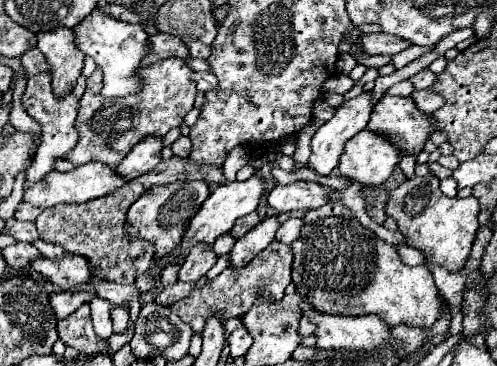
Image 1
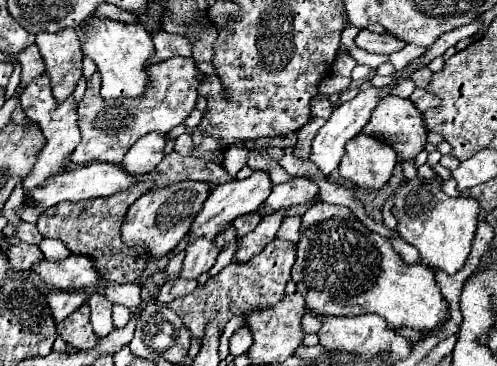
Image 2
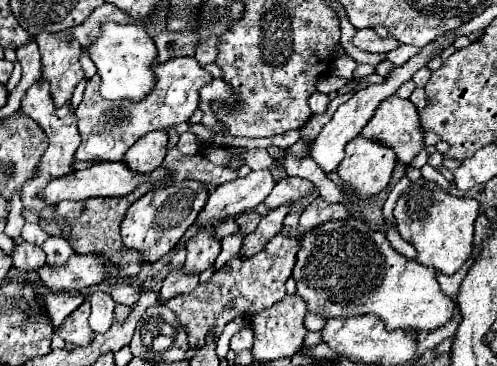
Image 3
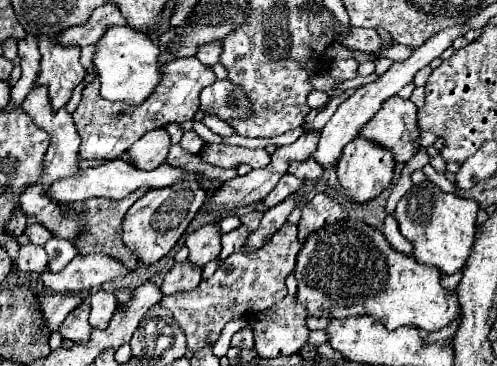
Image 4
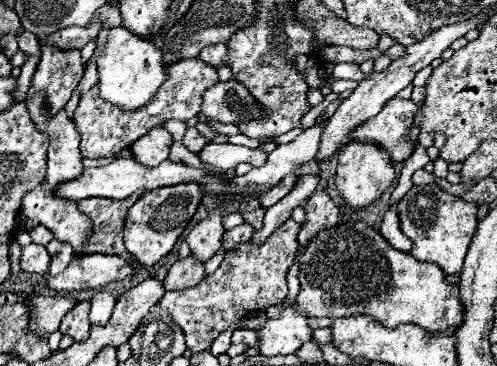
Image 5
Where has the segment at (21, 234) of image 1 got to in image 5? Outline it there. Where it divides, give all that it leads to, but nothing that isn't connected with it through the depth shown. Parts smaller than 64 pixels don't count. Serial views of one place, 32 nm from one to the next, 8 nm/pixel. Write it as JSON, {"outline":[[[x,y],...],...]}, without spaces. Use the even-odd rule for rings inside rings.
{"outline":[[[34,226],[32,230],[30,230],[30,236],[32,236],[32,242],[34,244],[48,244],[54,236],[52,236],[52,232],[48,232],[48,228],[44,228],[44,226]]]}

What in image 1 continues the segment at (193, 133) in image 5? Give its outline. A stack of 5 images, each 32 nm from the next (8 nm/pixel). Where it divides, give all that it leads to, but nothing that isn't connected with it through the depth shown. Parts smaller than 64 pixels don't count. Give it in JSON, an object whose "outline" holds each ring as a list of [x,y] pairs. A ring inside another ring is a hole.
{"outline":[[[180,136],[174,144],[172,144],[172,154],[178,158],[188,158],[188,152],[192,148],[192,142],[186,136]]]}

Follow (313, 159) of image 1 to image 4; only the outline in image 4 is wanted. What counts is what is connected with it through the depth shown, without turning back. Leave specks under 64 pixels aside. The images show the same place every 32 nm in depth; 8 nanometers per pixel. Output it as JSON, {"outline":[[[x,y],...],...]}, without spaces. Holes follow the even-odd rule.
{"outline":[[[464,26],[448,28],[448,32],[438,32],[436,36],[432,36],[432,40],[428,40],[428,44],[422,44],[420,48],[414,48],[414,54],[412,54],[408,60],[404,60],[404,62],[400,62],[400,64],[392,64],[392,68],[390,68],[386,74],[382,74],[380,80],[356,88],[356,92],[354,92],[346,102],[342,102],[342,104],[338,106],[338,110],[336,110],[334,116],[332,116],[332,120],[322,128],[320,140],[318,140],[318,144],[316,144],[316,152],[312,154],[312,158],[314,158],[324,170],[336,166],[338,160],[340,160],[340,156],[342,156],[342,148],[344,148],[350,140],[354,140],[354,138],[358,136],[358,132],[362,130],[362,126],[380,110],[382,102],[388,100],[390,96],[394,96],[394,94],[396,94],[400,88],[404,88],[408,82],[412,82],[414,74],[416,74],[420,68],[428,66],[434,58],[438,58],[438,56],[440,56],[458,36],[462,36],[464,32],[466,32]]]}

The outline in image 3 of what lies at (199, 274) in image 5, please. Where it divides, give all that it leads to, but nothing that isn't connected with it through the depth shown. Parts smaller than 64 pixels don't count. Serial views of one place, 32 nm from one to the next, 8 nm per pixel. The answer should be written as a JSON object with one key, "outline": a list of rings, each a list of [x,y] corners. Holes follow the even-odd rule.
{"outline":[[[184,268],[168,274],[160,288],[160,300],[170,300],[178,294],[188,294],[198,286],[198,276],[184,276]]]}

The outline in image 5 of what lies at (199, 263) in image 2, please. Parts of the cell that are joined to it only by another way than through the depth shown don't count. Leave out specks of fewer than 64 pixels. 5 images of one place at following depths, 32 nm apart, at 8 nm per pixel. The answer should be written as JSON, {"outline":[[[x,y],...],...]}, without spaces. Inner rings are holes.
{"outline":[[[218,206],[210,212],[210,216],[204,222],[196,224],[186,236],[190,252],[196,260],[208,262],[222,248],[222,242],[220,242],[224,234],[222,218],[224,218],[224,208]]]}

